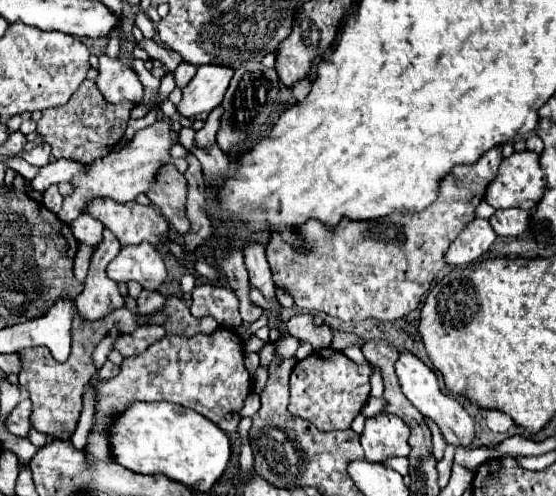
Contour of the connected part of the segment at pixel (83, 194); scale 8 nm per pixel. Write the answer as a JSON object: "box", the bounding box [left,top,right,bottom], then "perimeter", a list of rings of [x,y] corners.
{"box":[57,121,173,223],"perimeter":[[[157,121],[155,125],[135,133],[135,137],[131,139],[129,145],[125,145],[121,149],[113,149],[107,157],[95,159],[93,163],[85,165],[83,173],[73,175],[71,184],[75,190],[69,197],[63,199],[63,207],[57,217],[63,223],[71,223],[77,215],[81,215],[85,211],[88,201],[99,199],[99,197],[113,199],[117,203],[133,201],[139,193],[147,191],[147,185],[151,185],[151,181],[155,181],[155,173],[163,165],[163,161],[171,159],[171,155],[169,155],[171,145],[173,145],[171,127],[167,121]]]}

